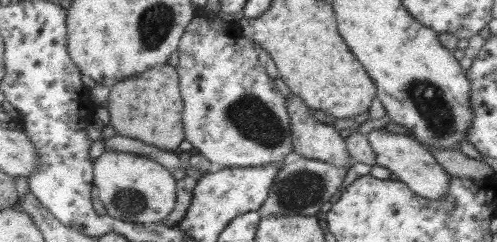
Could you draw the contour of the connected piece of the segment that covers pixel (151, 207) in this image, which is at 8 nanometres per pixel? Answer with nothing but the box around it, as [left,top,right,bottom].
[93,152,177,224]

